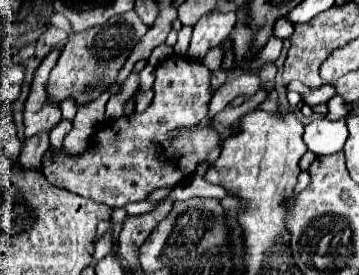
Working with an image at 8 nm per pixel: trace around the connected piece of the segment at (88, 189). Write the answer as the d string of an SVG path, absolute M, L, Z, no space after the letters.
M170 55L156 67L156 95L150 109L114 123L102 123L98 135L90 139L88 151L78 157L66 157L60 149L58 157L50 159L48 151L42 169L46 179L56 187L110 207L124 207L128 201L144 201L156 189L176 187L180 181L194 175L200 163L212 165L222 151L220 133L212 127L212 119L208 117L212 99L210 79L212 73L202 63L184 55Z

